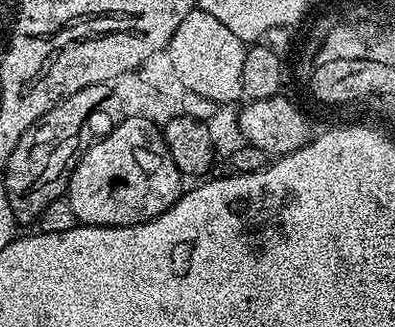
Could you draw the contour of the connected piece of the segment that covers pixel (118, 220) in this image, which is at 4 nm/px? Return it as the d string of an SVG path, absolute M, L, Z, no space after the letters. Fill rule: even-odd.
M124 117L123 121L94 142L84 152L67 185L66 197L73 204L76 223L84 226L132 226L153 220L161 216L184 193L184 175L180 174L177 164L173 164L173 156L163 139L163 131L156 123L144 118Z

